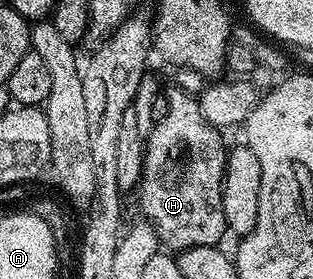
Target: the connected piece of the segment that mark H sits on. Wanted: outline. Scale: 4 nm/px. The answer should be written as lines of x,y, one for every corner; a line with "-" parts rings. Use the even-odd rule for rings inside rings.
170,87
167,95
169,105
163,119
156,121
149,137
145,139
145,161
141,171
141,212
146,221
157,232
158,241
166,249
180,250
191,246
217,246
222,242
221,235
226,235
223,216
223,182
225,181
225,158
227,143
222,129
216,128
201,109
197,96
184,92
182,88

